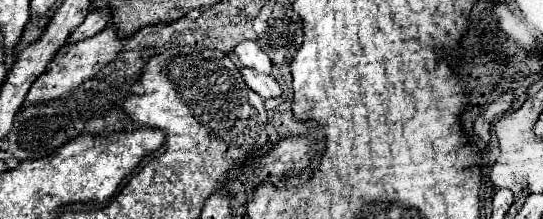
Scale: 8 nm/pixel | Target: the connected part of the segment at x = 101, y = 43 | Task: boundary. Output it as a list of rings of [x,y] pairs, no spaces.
[[[107,27],[101,33],[85,39],[85,41],[63,45],[55,53],[55,57],[49,61],[45,73],[41,73],[37,77],[37,81],[31,85],[31,89],[29,89],[23,105],[33,105],[33,103],[57,99],[57,97],[63,97],[63,95],[71,93],[75,87],[79,87],[81,83],[85,83],[87,79],[91,79],[93,75],[97,75],[97,71],[101,71],[107,63],[111,63],[113,59],[117,59],[117,55],[119,55],[119,51],[121,51],[123,45],[125,45],[125,39],[117,39],[113,27]]]

